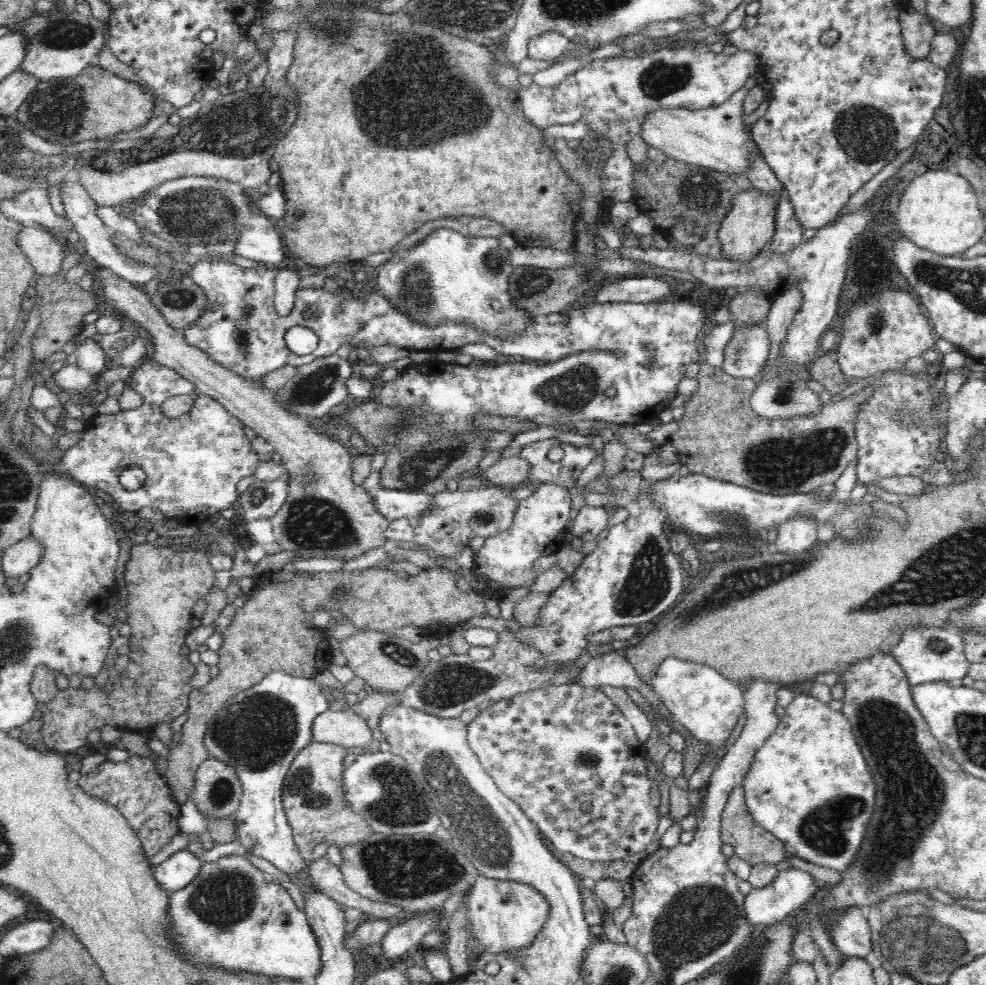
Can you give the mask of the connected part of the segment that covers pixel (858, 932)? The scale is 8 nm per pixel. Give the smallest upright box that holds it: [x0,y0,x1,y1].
[834,907,873,958]

